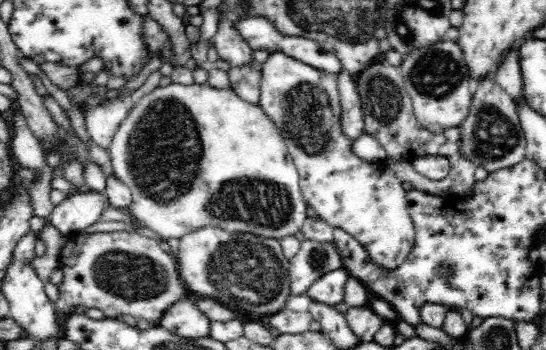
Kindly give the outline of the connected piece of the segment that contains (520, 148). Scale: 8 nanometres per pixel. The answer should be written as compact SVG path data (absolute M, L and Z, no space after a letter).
M494 73L478 79L468 117L459 128L462 132L459 142L461 151L488 172L516 165L527 157L527 142L515 110L514 98L496 82Z

